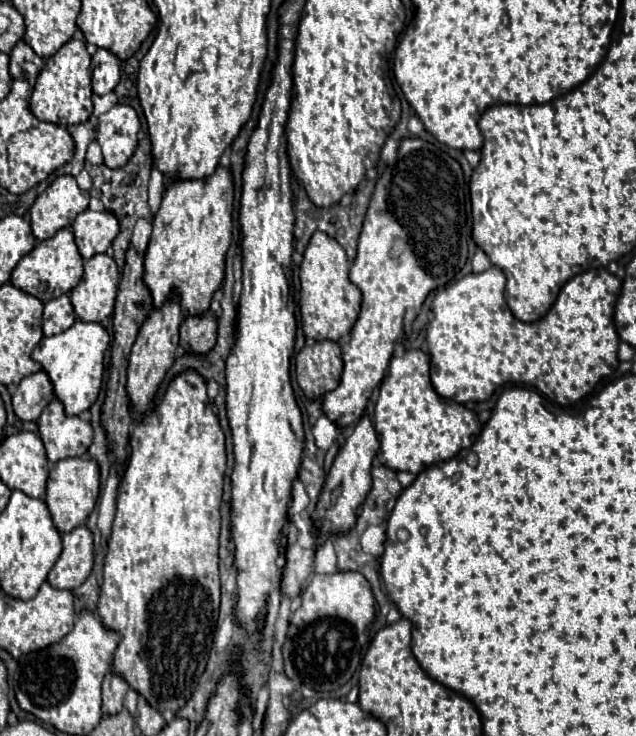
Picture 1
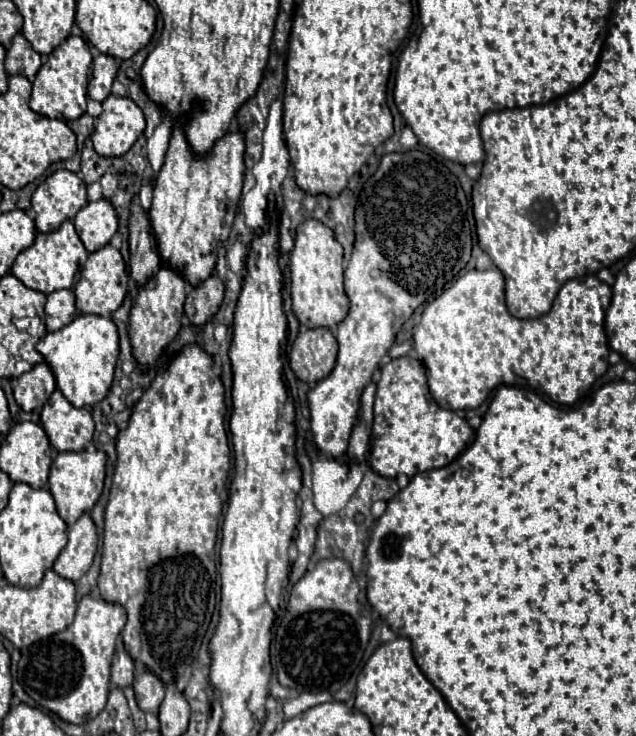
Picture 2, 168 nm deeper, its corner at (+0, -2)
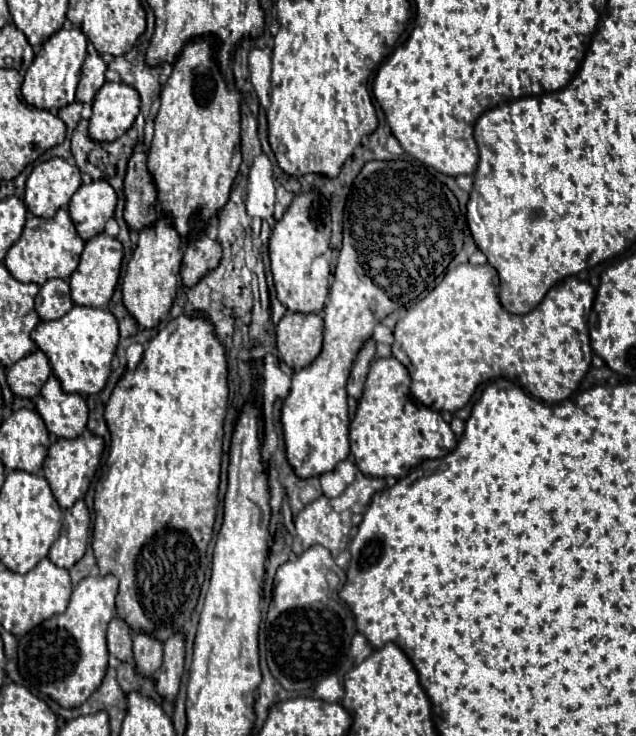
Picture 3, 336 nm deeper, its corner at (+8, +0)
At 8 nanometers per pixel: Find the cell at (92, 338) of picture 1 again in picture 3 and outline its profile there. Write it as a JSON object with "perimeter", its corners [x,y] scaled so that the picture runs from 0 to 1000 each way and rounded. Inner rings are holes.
{"perimeter":[[[118,414],[102,431],[86,436],[64,436],[52,450],[49,461],[74,482],[83,510],[99,523],[102,534],[124,534],[131,539],[156,534],[175,504],[175,490],[187,463],[184,436],[171,423],[124,417]]]}

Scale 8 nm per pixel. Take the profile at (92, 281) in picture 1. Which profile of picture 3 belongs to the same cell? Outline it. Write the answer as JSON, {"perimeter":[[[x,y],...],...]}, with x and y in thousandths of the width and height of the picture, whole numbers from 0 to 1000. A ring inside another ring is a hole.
{"perimeter":[[[159,317],[134,330],[134,338],[127,344],[127,355],[121,368],[108,376],[112,387],[112,406],[118,414],[127,417],[162,417],[175,409],[175,401],[184,390],[187,371],[190,371],[190,355],[193,355],[193,336],[184,325]]]}

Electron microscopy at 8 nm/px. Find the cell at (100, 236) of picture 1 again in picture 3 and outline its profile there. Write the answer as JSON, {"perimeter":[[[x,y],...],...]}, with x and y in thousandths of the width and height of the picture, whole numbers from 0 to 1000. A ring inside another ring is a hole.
{"perimeter":[[[168,246],[127,251],[108,276],[108,292],[118,303],[121,319],[131,327],[140,327],[143,322],[162,317],[165,303],[178,295],[181,279],[184,265]]]}

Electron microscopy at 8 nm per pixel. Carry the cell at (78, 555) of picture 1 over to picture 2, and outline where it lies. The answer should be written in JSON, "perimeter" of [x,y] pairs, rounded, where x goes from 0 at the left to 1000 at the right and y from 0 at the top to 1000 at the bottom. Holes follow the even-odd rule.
{"perimeter":[[[131,697],[112,716],[108,716],[108,738],[99,743],[99,749],[93,751],[83,773],[108,787],[108,789],[121,789],[124,784],[131,784],[143,765],[146,765],[146,754],[153,749],[153,719],[149,711],[143,705],[140,697]]]}

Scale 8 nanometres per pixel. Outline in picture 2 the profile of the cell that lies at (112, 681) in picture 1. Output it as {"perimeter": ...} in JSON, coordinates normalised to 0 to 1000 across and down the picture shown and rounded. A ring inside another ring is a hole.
{"perimeter":[[[187,868],[184,882],[181,882],[181,893],[178,893],[178,901],[175,901],[175,925],[184,933],[206,931],[209,928],[209,909],[212,909],[212,901],[203,893],[193,871]]]}

